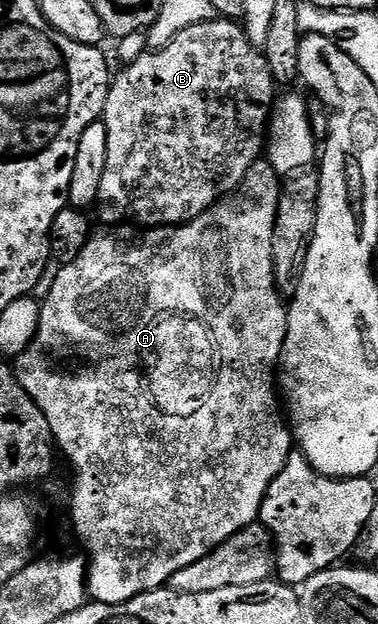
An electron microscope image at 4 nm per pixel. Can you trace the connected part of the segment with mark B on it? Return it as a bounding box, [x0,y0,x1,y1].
[95,20,278,226]

